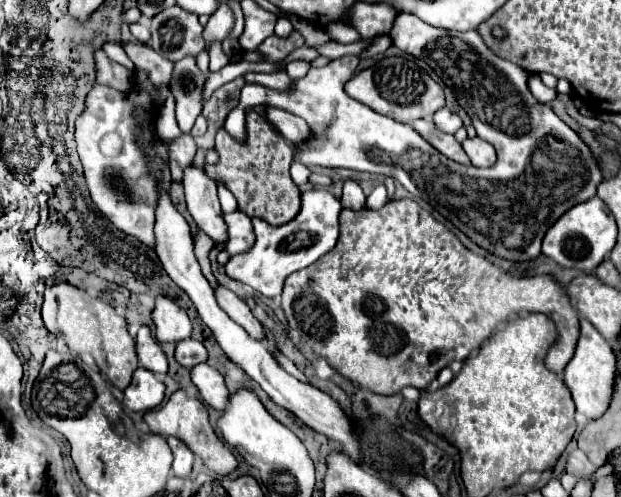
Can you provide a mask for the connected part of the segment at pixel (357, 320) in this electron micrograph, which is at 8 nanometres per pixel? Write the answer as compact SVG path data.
M397 199L397 201L387 201L381 209L373 211L373 209L359 209L359 211L353 211L353 209L343 209L341 211L341 221L339 221L339 237L337 239L337 245L333 247L333 251L329 251L327 255L323 255L319 261L311 263L311 267L305 267L297 273L291 273L287 279L285 279L285 287L283 287L283 303L281 303L283 311L285 311L285 317L287 317L287 323L291 329L299 331L301 335L301 343L309 345L313 349L313 353L321 359L325 359L335 371L339 371L343 377L347 377L349 381L353 381L355 385L363 387L363 389L369 389L373 393L379 393L379 395L393 395L393 393L399 393L405 385L411 385L411 387L417 387L419 391L421 389L427 389L427 385L437 377L437 373L447 367L451 361L463 361L471 355L473 349L477 349L481 345L481 341L485 341L493 327L499 325L501 321L505 321L509 315L513 313L543 313L547 317L551 317L555 321L555 327L557 327L557 333L559 333L559 339L555 341L555 345L549 349L547 357L545 357L545 365L549 371L557 373L561 377L567 361L571 359L573 351L575 351L575 343L577 343L577 337L579 337L579 317L577 317L577 311L571 307L567 295L563 293L563 289L553 281L553 277L547 277L547 275L539 275L539 277L509 277L505 275L501 269L497 269L493 263L489 263L487 259L479 257L479 255L473 255L471 251L467 251L461 241L457 239L455 233L451 233L443 223L435 221L431 217L429 211L421 209L417 201L413 199Z

